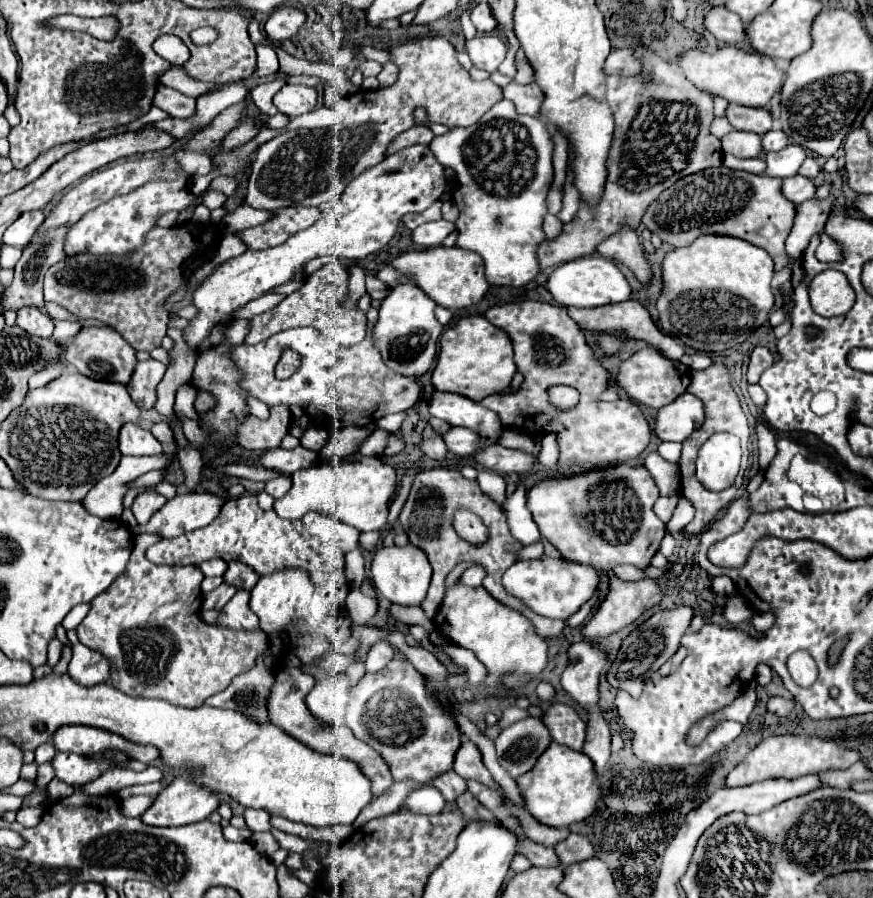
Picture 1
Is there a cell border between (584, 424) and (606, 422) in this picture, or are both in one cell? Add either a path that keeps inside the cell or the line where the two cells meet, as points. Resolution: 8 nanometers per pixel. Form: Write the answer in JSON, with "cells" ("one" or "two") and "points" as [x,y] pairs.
{"cells":"one","points":[[595,425]]}

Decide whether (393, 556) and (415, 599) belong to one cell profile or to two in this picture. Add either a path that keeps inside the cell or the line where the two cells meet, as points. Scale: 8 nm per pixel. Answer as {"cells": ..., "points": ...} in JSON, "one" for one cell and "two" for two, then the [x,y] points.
{"cells":"one","points":[[414,585]]}

